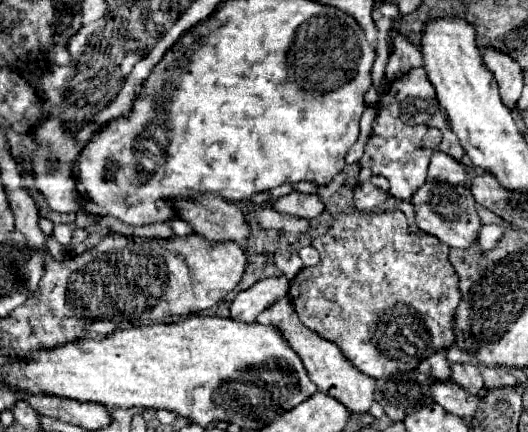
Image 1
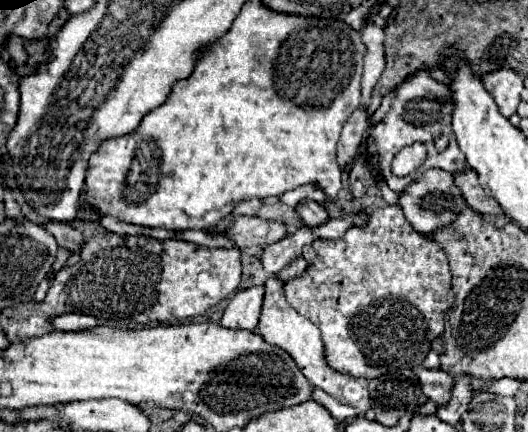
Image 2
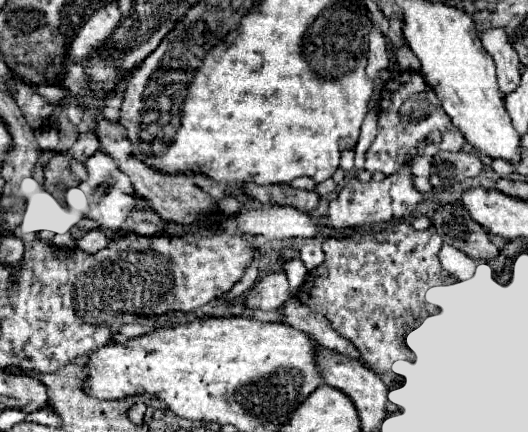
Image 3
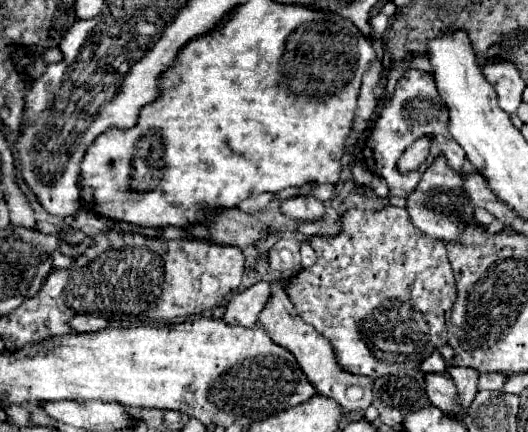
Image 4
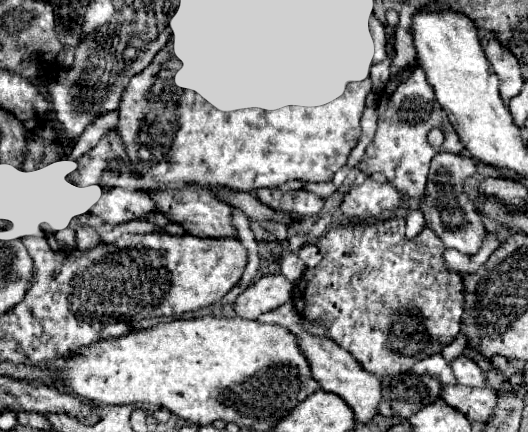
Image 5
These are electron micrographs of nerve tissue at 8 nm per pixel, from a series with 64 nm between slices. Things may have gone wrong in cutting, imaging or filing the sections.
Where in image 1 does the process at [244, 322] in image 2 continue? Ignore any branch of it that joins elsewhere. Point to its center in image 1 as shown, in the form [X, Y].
[246, 306]

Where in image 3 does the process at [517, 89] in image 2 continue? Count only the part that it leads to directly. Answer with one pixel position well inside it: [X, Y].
[495, 41]

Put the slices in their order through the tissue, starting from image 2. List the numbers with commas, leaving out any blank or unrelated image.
2, 4, 1, 5, 3

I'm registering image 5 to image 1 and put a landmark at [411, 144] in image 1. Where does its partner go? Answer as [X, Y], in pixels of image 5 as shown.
[411, 144]

